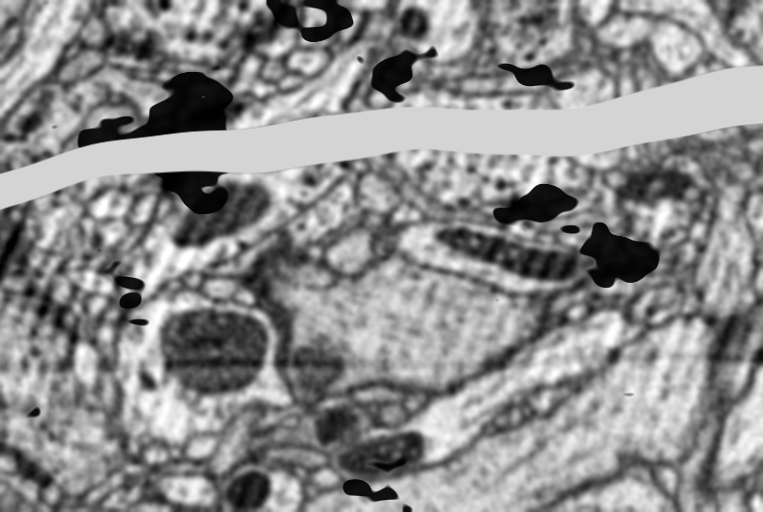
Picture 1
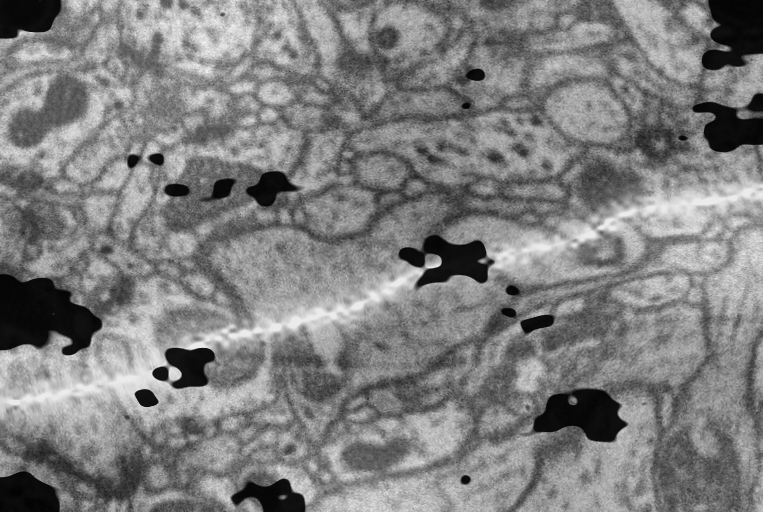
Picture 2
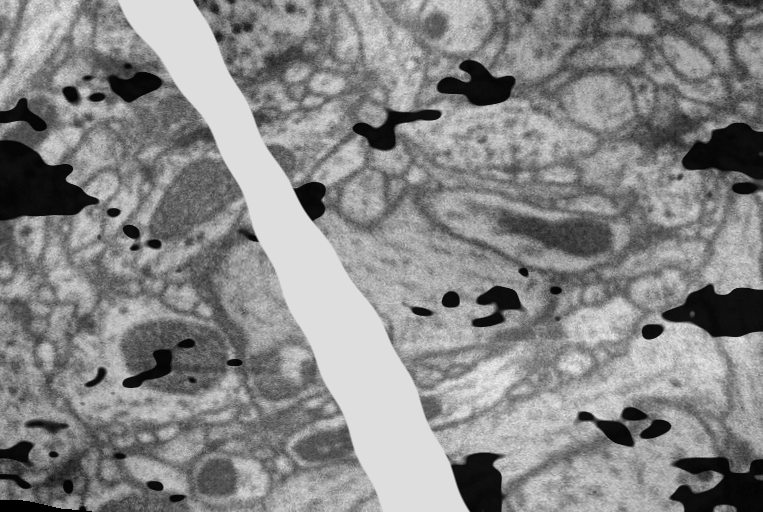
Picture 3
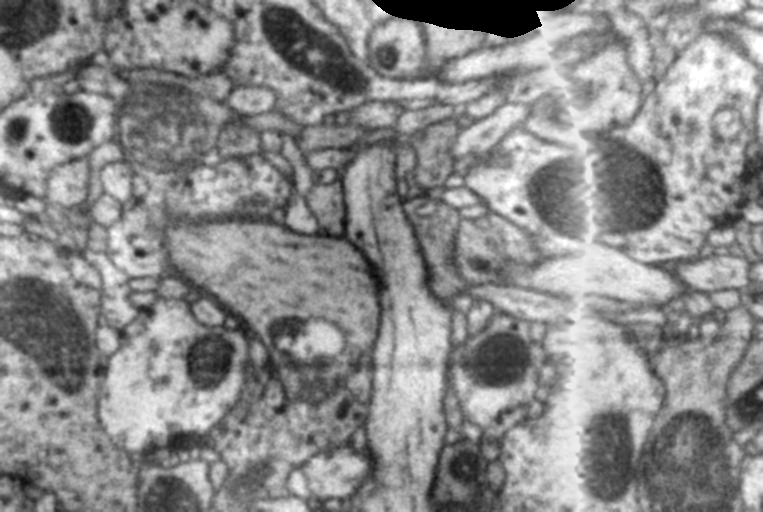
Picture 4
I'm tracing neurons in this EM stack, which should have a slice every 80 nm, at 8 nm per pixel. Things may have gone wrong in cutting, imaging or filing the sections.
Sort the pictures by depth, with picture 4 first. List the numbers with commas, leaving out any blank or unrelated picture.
4, 2, 3, 1

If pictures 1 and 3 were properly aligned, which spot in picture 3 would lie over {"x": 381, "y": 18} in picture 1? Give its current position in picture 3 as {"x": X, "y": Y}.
{"x": 407, "y": 26}

